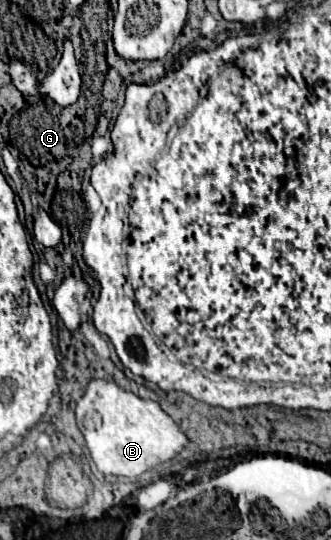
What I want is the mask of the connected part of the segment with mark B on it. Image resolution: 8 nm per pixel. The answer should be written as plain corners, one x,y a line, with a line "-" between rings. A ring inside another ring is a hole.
91,379
75,413
91,459
103,475
137,479
141,473
175,459
187,445
185,433
159,407
159,403
127,393
111,381

